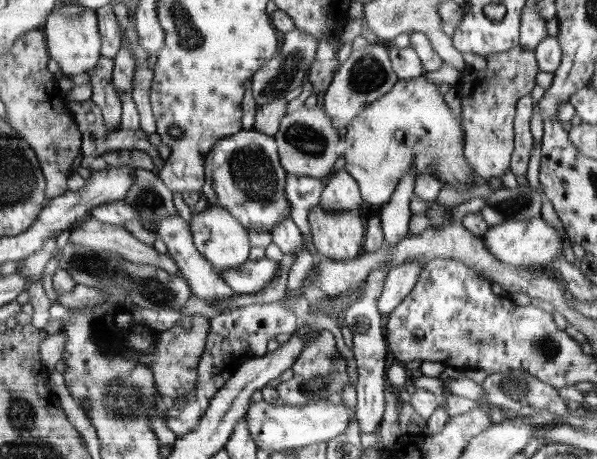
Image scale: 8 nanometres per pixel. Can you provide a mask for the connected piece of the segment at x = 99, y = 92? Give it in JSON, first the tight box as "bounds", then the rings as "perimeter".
{"bounds":[90,58,123,134],"perimeter":[[[101,58],[94,71],[91,71],[90,83],[93,88],[91,100],[101,109],[106,127],[109,127],[111,133],[115,134],[123,128],[120,125],[122,104],[115,92],[113,69],[114,59]]]}

